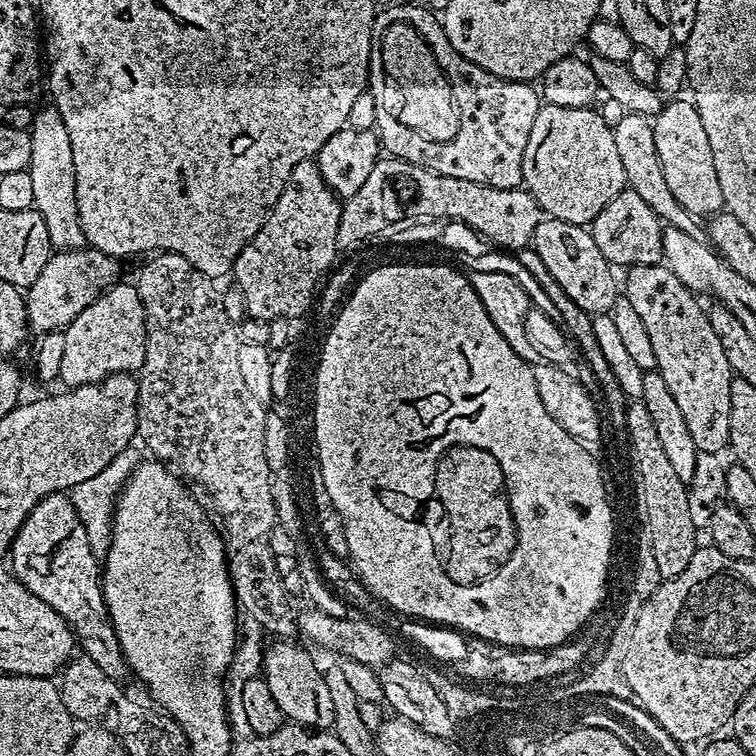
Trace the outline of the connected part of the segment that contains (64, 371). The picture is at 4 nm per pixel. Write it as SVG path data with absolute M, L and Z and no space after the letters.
M117 282L90 301L63 329L64 345L59 345L59 383L64 386L96 384L116 372L135 373L144 367L148 331L142 298L135 283Z

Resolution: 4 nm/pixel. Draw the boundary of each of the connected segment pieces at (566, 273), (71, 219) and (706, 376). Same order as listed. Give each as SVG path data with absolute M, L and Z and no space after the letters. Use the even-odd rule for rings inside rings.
M551 218L541 219L532 235L531 247L536 249L538 258L546 262L546 270L554 274L558 286L582 306L589 314L608 314L618 299L618 280L612 277L613 265L598 250L591 231L583 224L571 224Z
M55 106L36 108L30 121L30 162L28 173L34 185L34 207L46 222L46 234L53 249L85 247L84 231L78 214L74 150L70 150L70 134Z
M633 264L627 269L628 277L622 280L623 299L634 306L638 318L646 326L646 334L650 334L650 346L654 346L656 359L655 371L662 374L666 386L670 386L670 394L674 394L674 402L678 402L678 410L682 410L682 418L686 418L686 430L690 430L690 438L694 438L696 451L723 453L729 447L730 434L730 392L734 377L730 362L726 362L726 350L722 350L722 342L714 330L709 313L699 304L697 293L691 292L678 280L678 274L668 269L667 264Z

